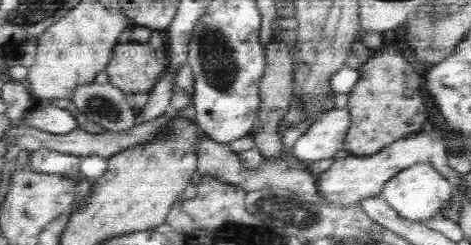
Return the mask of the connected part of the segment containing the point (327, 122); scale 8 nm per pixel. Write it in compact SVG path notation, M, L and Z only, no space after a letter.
M331 106L329 111L319 115L308 131L297 139L291 155L308 167L315 161L333 158L338 151L344 149L343 143L350 129L350 121L346 106Z

